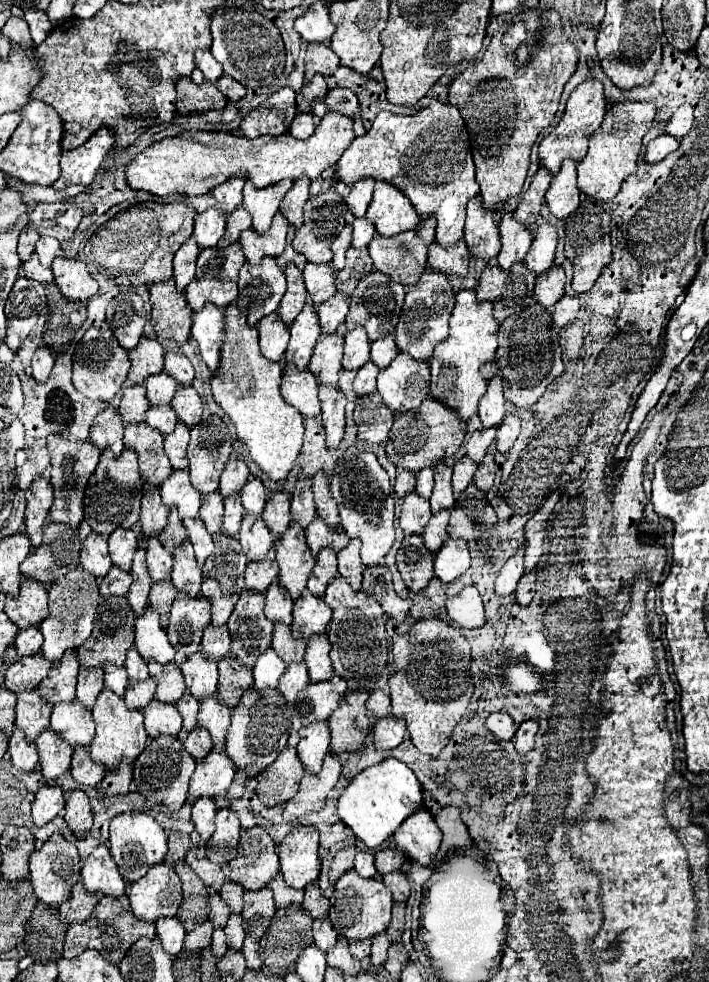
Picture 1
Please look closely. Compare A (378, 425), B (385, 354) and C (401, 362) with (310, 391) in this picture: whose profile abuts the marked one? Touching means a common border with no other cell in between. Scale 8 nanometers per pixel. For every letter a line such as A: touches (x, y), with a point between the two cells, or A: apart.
A: apart
B: apart
C: apart

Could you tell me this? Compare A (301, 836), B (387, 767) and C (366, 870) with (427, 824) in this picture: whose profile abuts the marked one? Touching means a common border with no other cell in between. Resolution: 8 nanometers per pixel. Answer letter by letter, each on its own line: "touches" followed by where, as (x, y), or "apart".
A: apart
B: touches (406, 819)
C: apart

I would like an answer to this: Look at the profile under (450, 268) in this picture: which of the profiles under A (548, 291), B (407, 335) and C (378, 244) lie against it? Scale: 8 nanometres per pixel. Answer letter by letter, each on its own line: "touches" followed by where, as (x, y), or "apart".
A: apart
B: touches (439, 271)
C: touches (427, 252)

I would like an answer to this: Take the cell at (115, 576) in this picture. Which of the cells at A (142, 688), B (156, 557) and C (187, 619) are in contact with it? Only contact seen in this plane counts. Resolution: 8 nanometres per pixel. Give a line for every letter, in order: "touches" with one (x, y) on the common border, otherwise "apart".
A: apart
B: apart
C: apart

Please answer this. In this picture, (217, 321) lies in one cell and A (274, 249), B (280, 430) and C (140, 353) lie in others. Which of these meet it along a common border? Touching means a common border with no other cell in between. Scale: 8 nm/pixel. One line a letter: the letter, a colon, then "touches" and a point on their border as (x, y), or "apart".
A: apart
B: touches (222, 342)
C: apart

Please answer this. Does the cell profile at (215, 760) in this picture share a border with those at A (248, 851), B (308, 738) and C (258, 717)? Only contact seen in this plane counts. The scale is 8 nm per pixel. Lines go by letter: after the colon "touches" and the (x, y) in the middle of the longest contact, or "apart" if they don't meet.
A: apart
B: apart
C: touches (229, 758)

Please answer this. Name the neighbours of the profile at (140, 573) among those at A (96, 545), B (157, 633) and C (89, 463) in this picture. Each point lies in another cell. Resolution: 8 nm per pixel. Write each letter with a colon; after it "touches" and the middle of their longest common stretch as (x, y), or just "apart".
A: apart
B: touches (143, 613)
C: apart

